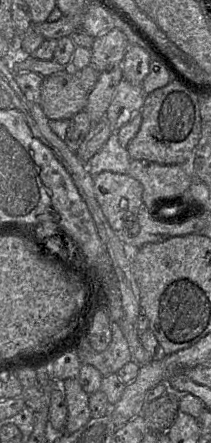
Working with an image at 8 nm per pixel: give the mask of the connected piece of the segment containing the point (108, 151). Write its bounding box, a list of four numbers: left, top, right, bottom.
[86,132,131,177]

